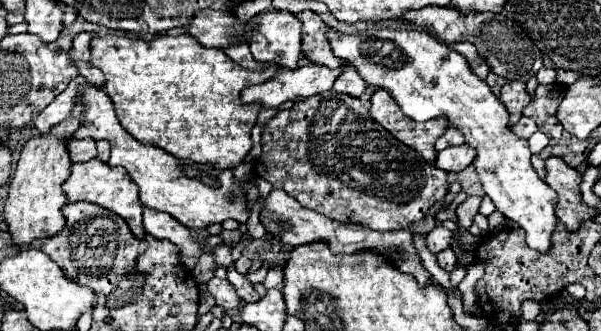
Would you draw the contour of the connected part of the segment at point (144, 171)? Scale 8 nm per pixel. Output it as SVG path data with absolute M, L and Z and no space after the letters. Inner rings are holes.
M83 76L73 78L69 86L33 120L33 126L39 130L39 134L49 134L55 124L71 116L77 102L83 106L83 114L81 114L81 126L73 134L73 138L107 140L111 144L109 166L125 168L131 180L139 186L139 198L143 206L167 212L187 228L205 228L215 222L221 224L227 218L247 222L249 212L247 212L245 188L241 182L235 180L233 170L217 170L209 164L195 164L193 160L181 160L157 146L135 140L119 124L119 118L113 110L113 102L107 96L107 92L99 86L91 86L91 82L87 82ZM231 196L235 196L235 200L231 200Z

